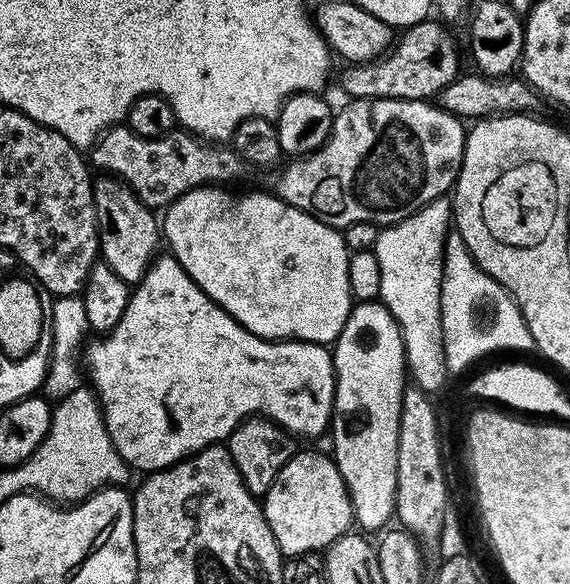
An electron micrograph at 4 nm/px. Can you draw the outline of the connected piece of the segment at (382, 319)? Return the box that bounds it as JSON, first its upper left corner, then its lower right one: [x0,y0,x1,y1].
[330,301,406,531]

